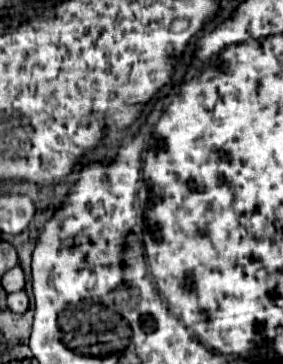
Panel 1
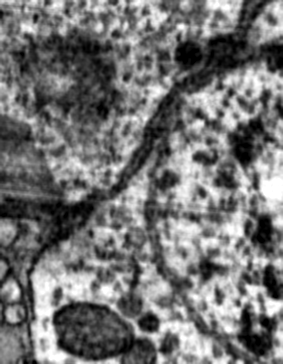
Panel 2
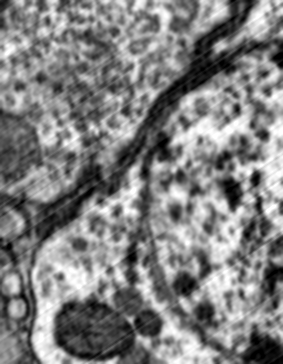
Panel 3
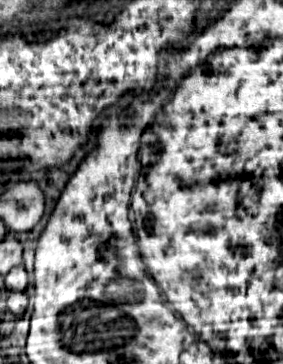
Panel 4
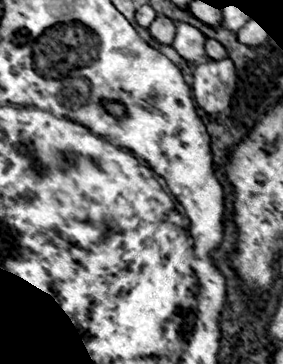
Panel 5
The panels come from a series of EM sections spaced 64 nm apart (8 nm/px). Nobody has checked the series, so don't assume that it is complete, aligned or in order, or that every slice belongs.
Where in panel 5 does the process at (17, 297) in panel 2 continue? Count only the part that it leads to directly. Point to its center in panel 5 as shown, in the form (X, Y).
(161, 27)

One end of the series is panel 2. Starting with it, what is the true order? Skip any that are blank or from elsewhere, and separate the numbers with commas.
2, 3, 1, 4, 5

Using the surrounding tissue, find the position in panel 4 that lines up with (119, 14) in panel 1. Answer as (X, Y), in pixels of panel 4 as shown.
(124, 13)

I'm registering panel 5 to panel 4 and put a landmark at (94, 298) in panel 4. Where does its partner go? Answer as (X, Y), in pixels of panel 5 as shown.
(84, 69)

